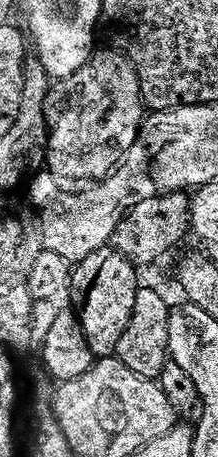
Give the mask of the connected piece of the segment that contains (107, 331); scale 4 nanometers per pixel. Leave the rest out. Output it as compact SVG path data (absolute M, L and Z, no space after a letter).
M112 247L96 249L87 259L76 262L69 275L68 296L73 296L72 308L85 332L87 345L94 358L116 354L119 335L127 328L127 319L135 307L138 266L132 265L121 252Z

